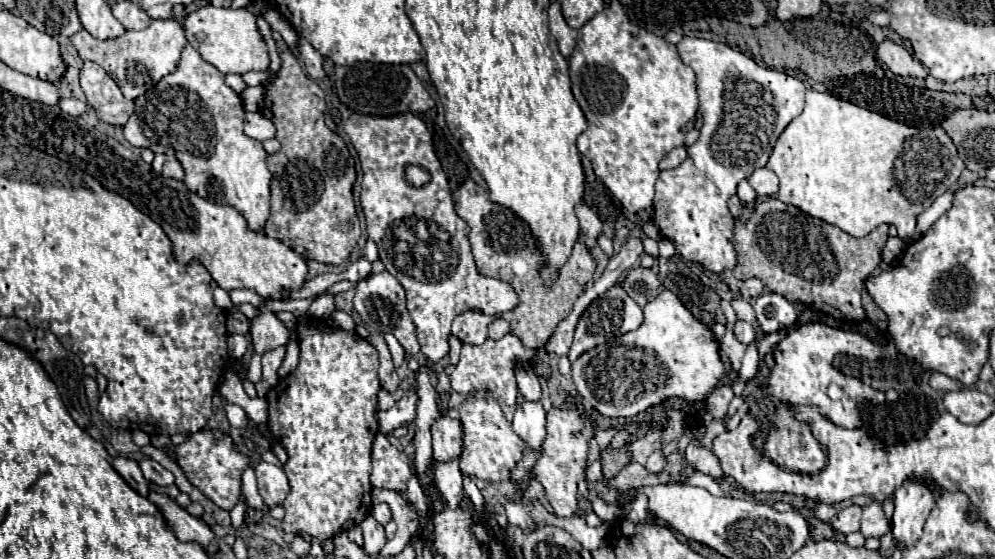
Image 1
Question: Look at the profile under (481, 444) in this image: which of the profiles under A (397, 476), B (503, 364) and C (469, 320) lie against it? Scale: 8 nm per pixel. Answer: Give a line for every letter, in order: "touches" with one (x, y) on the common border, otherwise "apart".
A: apart
B: touches (494, 396)
C: apart

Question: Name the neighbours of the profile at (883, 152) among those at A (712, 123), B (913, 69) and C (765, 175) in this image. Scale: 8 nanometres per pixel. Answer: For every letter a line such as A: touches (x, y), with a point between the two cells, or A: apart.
A: touches (786, 127)
B: apart
C: touches (777, 176)

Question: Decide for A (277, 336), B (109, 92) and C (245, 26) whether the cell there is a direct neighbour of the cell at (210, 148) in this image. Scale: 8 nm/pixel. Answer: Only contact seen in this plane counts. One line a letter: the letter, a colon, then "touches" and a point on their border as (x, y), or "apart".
A: apart
B: touches (130, 114)
C: touches (204, 59)

